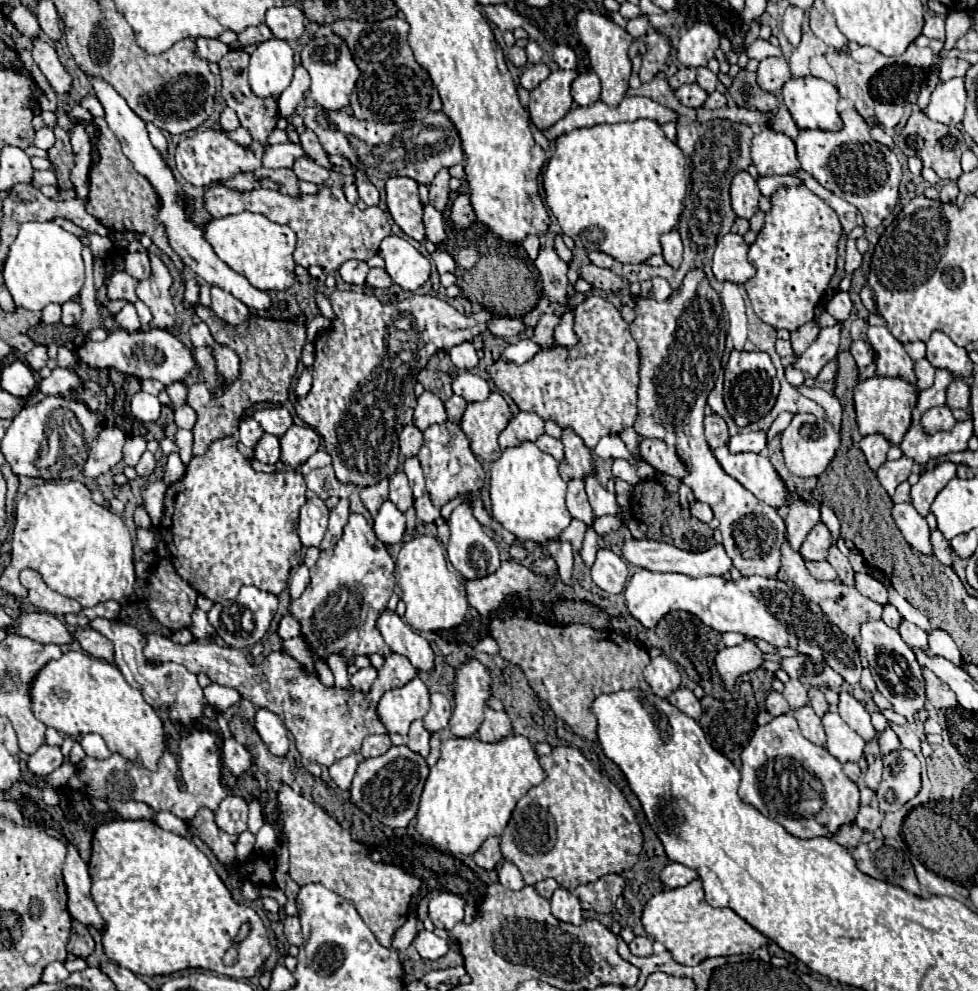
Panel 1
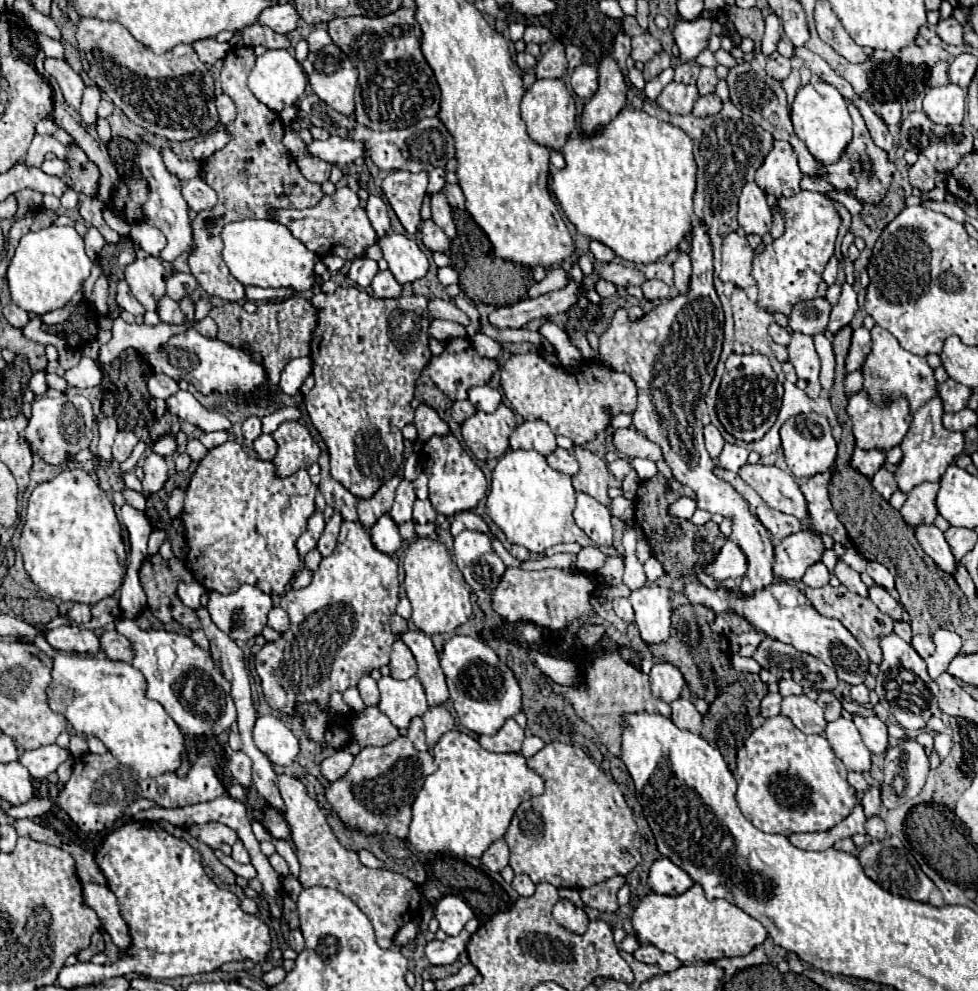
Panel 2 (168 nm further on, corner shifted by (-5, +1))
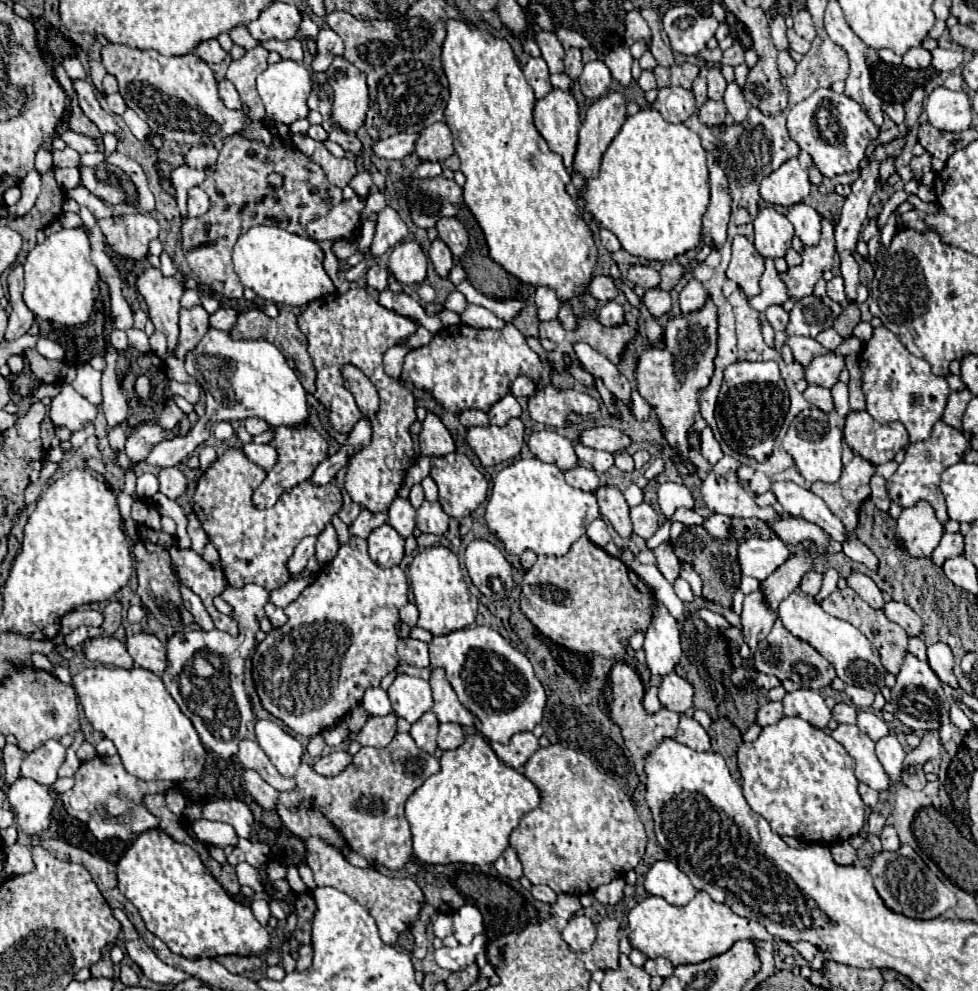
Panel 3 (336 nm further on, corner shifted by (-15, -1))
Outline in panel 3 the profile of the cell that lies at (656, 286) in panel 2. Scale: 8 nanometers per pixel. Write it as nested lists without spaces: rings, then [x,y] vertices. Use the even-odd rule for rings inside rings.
[[[653,287],[653,289],[649,289],[645,293],[643,303],[645,303],[645,307],[649,309],[651,315],[659,317],[659,315],[663,315],[663,313],[667,313],[671,309],[671,295],[669,295],[669,291]]]

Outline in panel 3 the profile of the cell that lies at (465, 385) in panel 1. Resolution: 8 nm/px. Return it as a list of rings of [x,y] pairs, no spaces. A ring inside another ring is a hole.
[[[507,393],[505,397],[501,397],[499,401],[495,401],[495,403],[489,407],[487,415],[489,415],[489,421],[491,421],[491,423],[495,423],[495,425],[501,427],[501,425],[505,425],[509,419],[519,417],[519,415],[521,415],[521,407],[519,407],[519,403],[515,401],[515,397],[513,397],[511,393]]]

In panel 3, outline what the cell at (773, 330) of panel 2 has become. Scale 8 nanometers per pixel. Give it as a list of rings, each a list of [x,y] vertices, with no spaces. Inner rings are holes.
[[[773,305],[765,311],[765,317],[771,323],[771,327],[775,329],[775,345],[777,345],[777,349],[781,349],[787,343],[785,329],[787,329],[787,323],[789,323],[789,313],[783,307]]]

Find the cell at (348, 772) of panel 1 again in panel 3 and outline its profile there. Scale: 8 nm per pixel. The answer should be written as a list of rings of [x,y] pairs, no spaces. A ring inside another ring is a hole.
[[[333,751],[331,755],[327,757],[321,757],[313,769],[319,773],[319,775],[325,775],[325,777],[331,777],[331,775],[339,775],[343,773],[349,765],[351,765],[351,755],[347,751]]]

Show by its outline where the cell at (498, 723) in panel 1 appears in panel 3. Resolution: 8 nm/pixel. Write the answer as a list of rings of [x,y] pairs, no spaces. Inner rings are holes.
[[[523,731],[523,733],[515,733],[507,745],[503,745],[503,743],[491,743],[491,747],[493,747],[493,751],[497,753],[497,757],[505,765],[519,769],[539,749],[539,743],[537,743],[537,737],[533,733]]]

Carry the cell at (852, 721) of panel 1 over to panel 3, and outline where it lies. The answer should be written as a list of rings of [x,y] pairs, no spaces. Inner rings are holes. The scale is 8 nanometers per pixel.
[[[893,733],[881,737],[877,741],[877,757],[881,761],[881,765],[885,767],[889,779],[893,783],[899,783],[901,781],[901,765],[903,765],[903,747],[899,745],[897,737]]]

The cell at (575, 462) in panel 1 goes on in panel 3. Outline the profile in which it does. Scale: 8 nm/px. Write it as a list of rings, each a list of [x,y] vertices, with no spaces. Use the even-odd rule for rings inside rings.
[[[601,485],[593,491],[599,503],[601,515],[615,527],[615,531],[627,539],[631,537],[631,519],[629,519],[629,505],[623,499],[623,493],[617,487],[611,485]]]

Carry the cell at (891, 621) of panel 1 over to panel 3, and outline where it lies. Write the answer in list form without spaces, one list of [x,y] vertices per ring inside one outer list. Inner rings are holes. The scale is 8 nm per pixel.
[[[909,637],[909,651],[913,655],[917,655],[919,659],[927,661],[927,655],[925,655],[925,641],[921,637]]]

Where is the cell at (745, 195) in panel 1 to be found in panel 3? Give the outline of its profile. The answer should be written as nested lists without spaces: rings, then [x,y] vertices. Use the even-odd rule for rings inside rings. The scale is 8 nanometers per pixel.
[[[767,205],[761,207],[755,221],[753,221],[753,235],[755,235],[755,249],[763,257],[783,257],[787,247],[791,245],[793,239],[793,225],[787,221],[787,217]]]

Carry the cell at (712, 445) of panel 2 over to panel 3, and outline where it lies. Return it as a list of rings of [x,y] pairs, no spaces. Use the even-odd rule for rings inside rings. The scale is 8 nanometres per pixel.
[[[705,427],[705,429],[701,431],[701,453],[705,455],[705,459],[707,459],[709,463],[717,463],[717,461],[723,457],[721,445],[719,445],[717,439],[713,437],[711,427]]]

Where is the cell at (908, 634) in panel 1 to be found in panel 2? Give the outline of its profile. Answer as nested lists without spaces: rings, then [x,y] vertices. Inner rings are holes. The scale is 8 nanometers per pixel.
[[[915,635],[911,645],[913,645],[913,649],[915,649],[923,659],[935,653],[935,643],[933,643],[931,635]]]

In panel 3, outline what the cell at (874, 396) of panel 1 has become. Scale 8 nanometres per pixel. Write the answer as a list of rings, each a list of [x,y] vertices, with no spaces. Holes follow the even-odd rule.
[[[851,411],[847,415],[843,439],[855,453],[873,465],[891,461],[897,451],[909,445],[909,435],[903,423],[895,421],[889,425],[879,425],[867,411]]]

